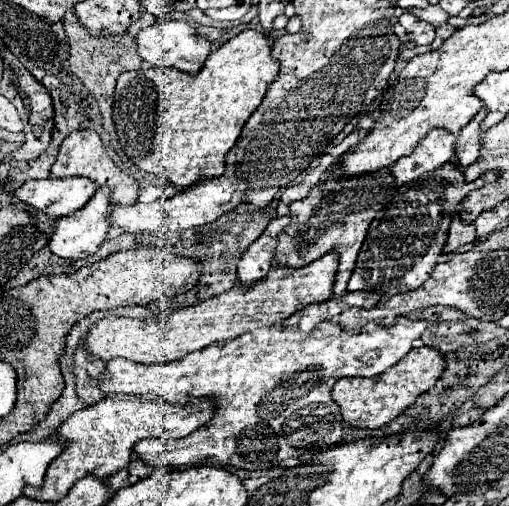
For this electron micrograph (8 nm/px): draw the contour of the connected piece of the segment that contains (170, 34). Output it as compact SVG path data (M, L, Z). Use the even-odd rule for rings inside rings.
M157 20L137 32L137 54L149 66L173 66L187 74L197 74L211 52L211 40L197 34L197 30L181 20Z

